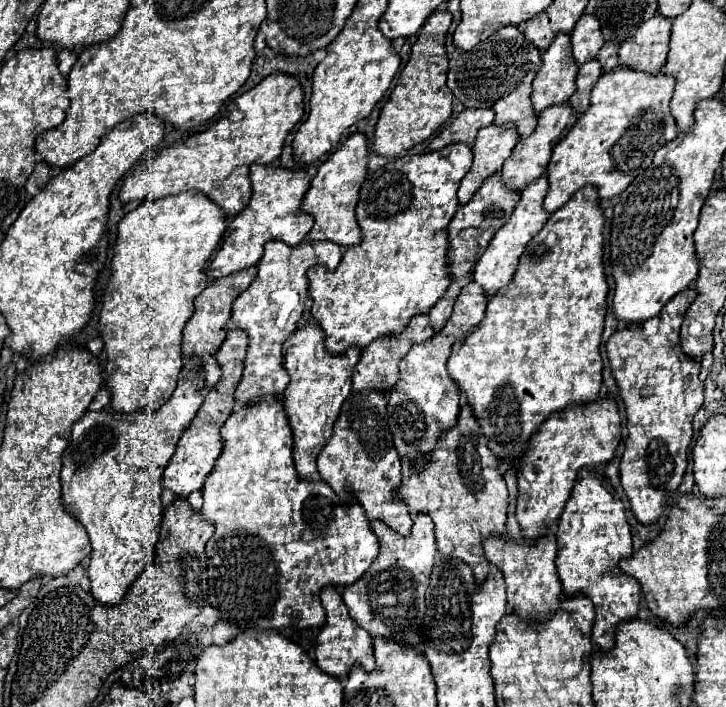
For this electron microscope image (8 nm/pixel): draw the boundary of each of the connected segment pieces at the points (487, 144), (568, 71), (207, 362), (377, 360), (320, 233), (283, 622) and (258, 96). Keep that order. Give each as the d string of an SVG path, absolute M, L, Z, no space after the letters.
M490 124L478 132L476 144L472 148L474 150L472 170L460 182L458 190L460 204L466 204L474 196L474 192L482 186L482 182L502 168L504 160L510 156L518 140L520 136L518 130L514 130L514 126Z
M558 34L554 42L542 52L542 68L534 78L532 104L536 112L552 104L566 102L576 90L578 64L572 57L570 36Z
M256 266L252 268L246 268L246 270L240 270L238 274L230 274L226 278L218 278L214 282L210 282L210 286L194 300L194 314L192 318L188 320L186 328L184 328L184 340L182 340L182 352L186 358L192 358L192 356L198 356L204 364L204 372L206 372L206 386L212 388L218 378L220 378L220 366L216 362L216 352L218 352L218 346L222 346L224 338L226 338L226 332L228 332L228 320L230 320L230 310L232 310L232 302L238 294L242 294L242 290L246 290L250 286L250 282L254 280L254 274L256 274Z
M420 314L418 318L412 318L406 326L406 330L402 334L398 334L398 338L378 338L374 342L370 342L370 346L362 348L362 358L356 364L354 370L354 390L366 390L366 388L376 388L376 390L388 390L396 384L398 380L398 362L406 356L406 352L414 346L414 344L422 344L428 338L434 336L434 328L430 326L430 318Z
M354 132L328 160L318 168L318 174L312 178L312 186L304 196L302 210L314 216L314 226L308 232L306 240L330 240L344 248L360 242L362 232L356 220L356 204L362 182L368 174L368 140L362 132Z
M262 398L262 402L254 402L254 406L242 406L242 408L234 410L230 414L230 418L226 420L226 424L222 426L222 438L224 438L224 450L218 456L218 462L216 462L214 470L210 472L210 478L206 478L206 482L202 486L204 506L200 510L200 514L206 520L212 520L216 526L214 536L206 544L210 604L220 612L222 620L230 622L240 632L248 630L248 628L268 630L268 628L282 628L282 626L300 626L300 628L322 626L326 622L326 610L322 608L322 602L320 602L322 588L328 584L338 586L338 588L354 584L378 556L378 538L370 530L368 518L366 518L362 506L358 504L358 500L354 496L350 496L346 502L342 502L324 480L306 482L306 480L298 478L298 472L296 472L294 460L292 460L292 430L290 430L286 412L282 410L282 398Z
M274 72L266 76L252 90L234 98L224 116L210 128L196 132L176 144L164 148L156 160L147 168L143 164L136 167L124 180L120 190L122 202L162 198L170 194L180 194L186 190L200 190L210 196L212 202L222 206L226 214L242 212L252 194L250 166L252 164L272 164L282 154L282 146L290 130L300 122L304 114L304 90L298 78Z

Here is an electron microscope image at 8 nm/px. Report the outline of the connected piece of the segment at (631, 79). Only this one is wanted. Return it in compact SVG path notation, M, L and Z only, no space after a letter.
M618 66L604 72L592 88L588 110L552 152L548 164L550 188L544 198L544 208L556 212L586 184L594 184L600 198L614 198L626 190L642 170L642 158L644 168L650 166L656 150L678 134L674 116L670 114L674 82L676 78L664 72L646 74L636 72L630 66Z

